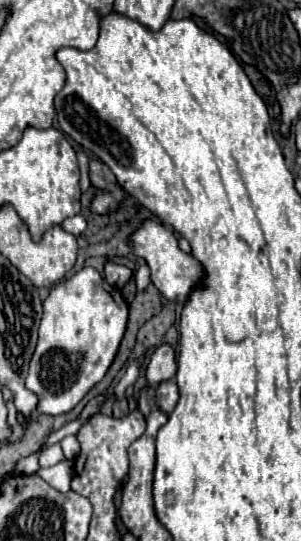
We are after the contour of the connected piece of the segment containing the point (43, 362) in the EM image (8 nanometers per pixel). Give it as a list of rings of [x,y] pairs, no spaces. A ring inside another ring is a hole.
[[[82,267],[70,279],[52,287],[44,301],[40,339],[26,377],[26,387],[40,399],[38,413],[68,413],[98,381],[102,381],[118,353],[126,321],[128,305],[120,289],[108,285],[94,267]]]

